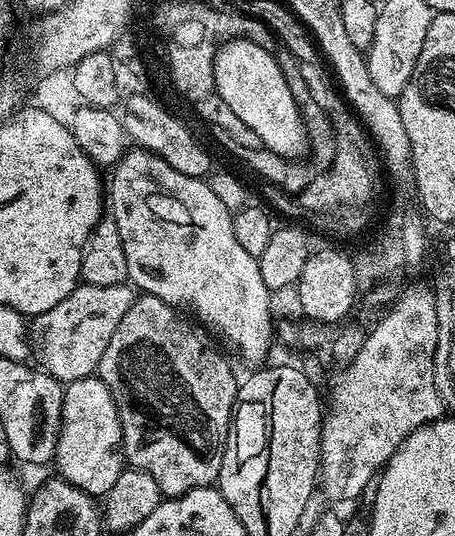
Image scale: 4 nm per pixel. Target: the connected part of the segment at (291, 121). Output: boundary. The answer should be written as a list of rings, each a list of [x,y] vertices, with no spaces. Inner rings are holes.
[[[243,37],[224,42],[213,61],[213,87],[235,115],[255,131],[266,150],[281,157],[301,159],[307,153],[307,125],[301,122],[293,89],[273,55]]]

